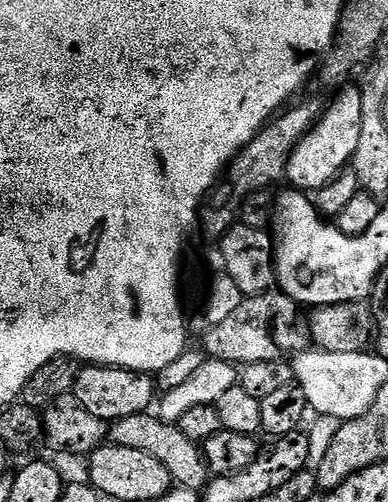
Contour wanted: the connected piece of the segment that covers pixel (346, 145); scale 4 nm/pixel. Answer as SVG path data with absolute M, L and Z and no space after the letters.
M358 85L351 86L348 90L340 89L332 102L324 109L322 118L295 146L291 159L287 165L286 181L296 190L314 192L329 184L339 175L346 166L354 159L357 152L357 140L361 140L361 89Z

